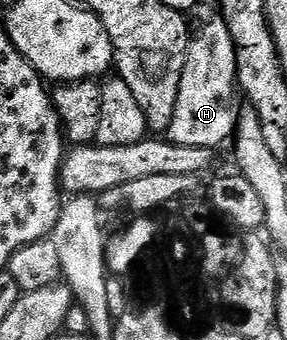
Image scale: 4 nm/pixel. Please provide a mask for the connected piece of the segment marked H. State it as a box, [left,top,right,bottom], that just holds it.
[166,18,237,149]

